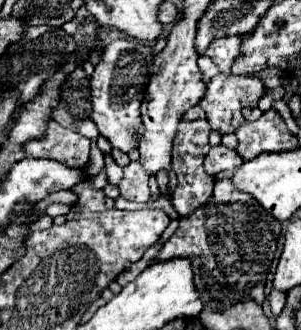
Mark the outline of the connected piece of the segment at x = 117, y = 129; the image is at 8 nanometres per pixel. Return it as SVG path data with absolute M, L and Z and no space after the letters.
M125 37L111 41L105 45L101 53L101 61L95 65L93 79L91 79L91 103L93 113L91 119L97 123L97 129L103 137L111 141L113 147L121 149L123 153L129 153L137 145L139 125L141 125L141 101L143 93L147 91L149 79L153 75L153 49L145 45L139 39Z

